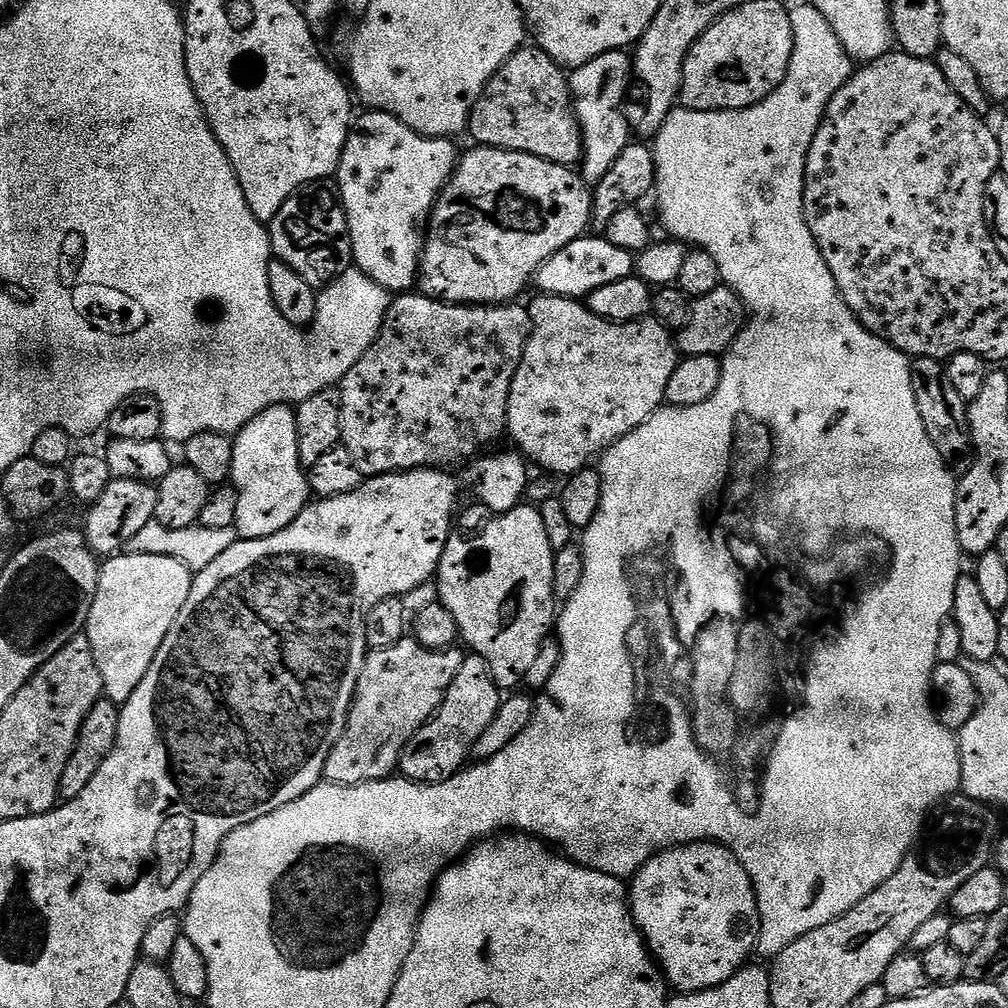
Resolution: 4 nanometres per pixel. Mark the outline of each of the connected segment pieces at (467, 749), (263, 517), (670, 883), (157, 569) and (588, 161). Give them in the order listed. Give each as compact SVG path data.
M475 654L465 655L458 675L454 682L450 682L450 690L446 690L446 698L441 702L440 708L404 747L399 771L418 784L437 784L457 775L469 763L474 742L478 742L478 738L482 738L482 733L486 731L486 726L494 722L494 714L498 714L501 703L502 689L496 685L486 658Z
M271 404L241 432L235 433L231 487L238 494L235 529L245 540L261 540L286 530L310 503L308 473L298 454L296 413L289 405Z
M697 842L695 844L681 844L678 848L669 848L666 852L660 852L657 856L651 856L648 861L636 872L630 880L630 903L632 906L632 917L638 926L644 943L652 957L660 966L665 980L677 993L687 994L690 992L705 992L711 988L717 988L727 982L734 973L740 971L749 963L748 955L757 951L760 943L760 915L758 914L758 902L756 891L752 885L751 878L746 874L742 862L729 848L723 844L711 842Z
M117 554L103 561L98 582L98 594L94 598L94 606L90 606L86 635L90 642L90 650L94 650L94 662L98 662L98 674L102 674L104 696L113 704L122 706L138 690L138 682L146 678L146 670L150 670L150 662L154 662L154 654L162 646L166 634L170 634L170 626L174 626L174 618L186 606L186 598L190 598L190 590L194 573L182 562L169 556L154 554Z
M627 51L607 52L594 58L586 66L571 73L572 99L576 109L576 121L580 123L580 133L584 139L582 175L590 186L598 185L606 174L610 174L618 154L626 150L633 139L634 128L624 113L624 99L628 87L634 84L634 60Z

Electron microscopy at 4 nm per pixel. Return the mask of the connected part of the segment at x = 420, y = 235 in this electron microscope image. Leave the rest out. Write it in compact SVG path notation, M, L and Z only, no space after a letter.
M368 110L365 113L365 116L355 117L352 129L348 131L334 180L340 190L340 203L346 210L355 267L389 294L404 294L411 289L408 288L411 284L413 287L417 283L426 225L441 192L456 170L458 151L451 139L418 134L389 112Z

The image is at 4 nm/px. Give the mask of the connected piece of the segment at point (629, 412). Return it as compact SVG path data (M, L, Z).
M540 294L537 297L533 304L527 305L528 313L532 319L532 333L526 342L526 350L522 354L518 374L514 374L514 382L510 386L506 432L509 437L512 435L513 442L517 444L513 445L533 465L536 463L538 467L545 468L548 472L557 472L560 478L567 478L574 475L575 472L581 472L583 468L589 467L593 461L604 455L610 445L621 440L626 434L630 434L638 426L642 426L642 422L646 422L646 418L653 416L662 407L665 403L666 386L670 383L670 374L674 374L678 363L678 349L674 343L673 333L655 318L615 324L613 320L604 320L598 314L594 314L589 310L587 303L571 296Z

